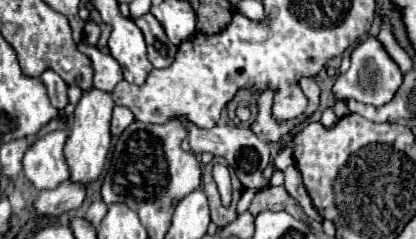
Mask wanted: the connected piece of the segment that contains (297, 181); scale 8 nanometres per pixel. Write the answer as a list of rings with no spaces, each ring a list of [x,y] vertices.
[[[289,166],[285,172],[285,190],[301,204],[301,208],[305,210],[305,214],[311,218],[311,220],[321,220],[321,216],[319,216],[319,212],[315,210],[315,206],[313,206],[313,202],[311,202],[311,198],[309,198],[309,194],[307,194],[307,190],[305,190],[305,186],[303,186],[303,180],[301,180],[301,172],[297,170],[297,166]]]

